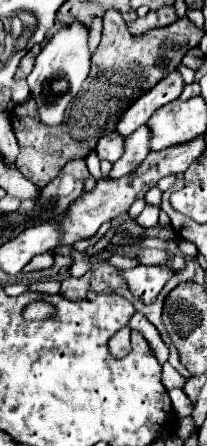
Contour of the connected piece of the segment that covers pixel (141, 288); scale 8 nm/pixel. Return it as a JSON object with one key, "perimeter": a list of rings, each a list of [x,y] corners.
{"perimeter":[[[139,264],[133,270],[121,270],[121,276],[125,278],[129,292],[141,302],[141,304],[153,304],[161,288],[167,284],[167,280],[175,274],[175,270],[167,264],[163,266],[145,266]]]}

